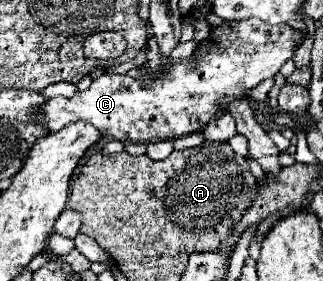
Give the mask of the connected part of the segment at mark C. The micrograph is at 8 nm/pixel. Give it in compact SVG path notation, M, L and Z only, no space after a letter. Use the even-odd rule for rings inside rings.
M242 19L242 21L224 21L222 25L214 27L210 31L210 37L198 43L198 49L192 57L182 59L168 67L160 77L138 77L132 79L128 75L118 73L104 73L102 77L94 79L88 91L76 93L72 99L66 97L54 97L44 105L42 121L46 121L46 127L54 133L64 129L68 123L86 121L92 123L104 139L118 139L118 141L134 141L134 143L150 143L150 141L162 141L162 139L174 139L182 135L190 135L200 131L210 119L216 117L216 113L222 113L222 99L232 97L240 99L246 97L254 87L258 87L264 79L274 77L284 61L294 57L294 49L298 47L300 33L290 29L288 25L268 25L260 19Z

